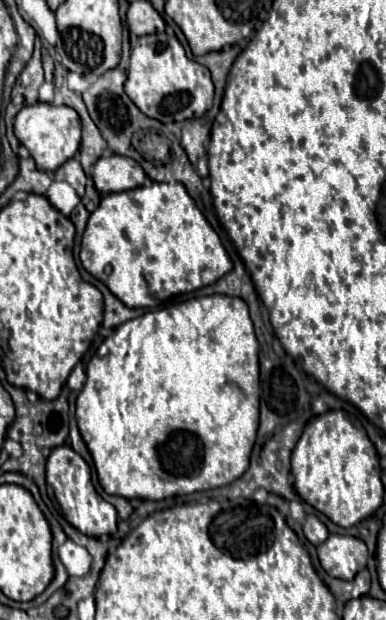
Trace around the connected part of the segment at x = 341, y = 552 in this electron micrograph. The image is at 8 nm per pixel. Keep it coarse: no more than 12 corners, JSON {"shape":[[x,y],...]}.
{"shape":[[331,534],[319,548],[323,570],[341,580],[367,564],[361,538]]}

